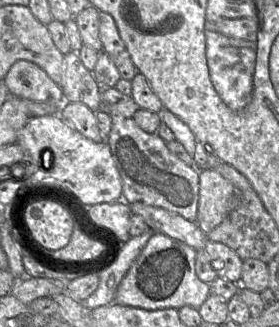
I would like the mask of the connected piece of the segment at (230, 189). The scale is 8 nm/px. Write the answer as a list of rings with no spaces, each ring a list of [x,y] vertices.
[[[214,169],[199,170],[196,222],[208,234],[219,225],[234,205],[235,188]]]

